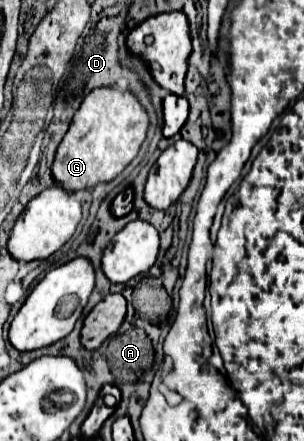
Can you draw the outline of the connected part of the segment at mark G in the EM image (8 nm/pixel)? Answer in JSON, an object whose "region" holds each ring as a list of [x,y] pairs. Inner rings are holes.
{"region":[[[92,90],[80,104],[70,130],[56,150],[52,178],[68,192],[90,190],[100,182],[114,180],[138,154],[148,130],[148,114],[142,104],[126,90]]]}

